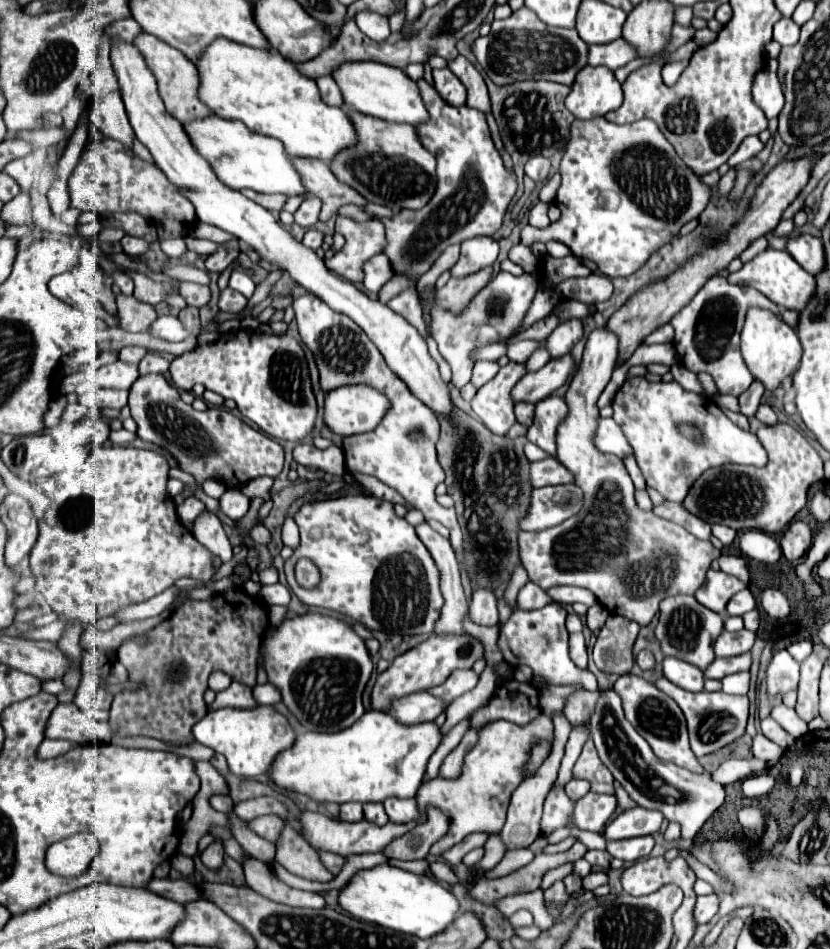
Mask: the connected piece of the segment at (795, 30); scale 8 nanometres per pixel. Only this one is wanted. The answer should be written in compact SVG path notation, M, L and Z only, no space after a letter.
M782 18L774 26L774 40L782 46L792 46L798 42L800 26L792 18Z

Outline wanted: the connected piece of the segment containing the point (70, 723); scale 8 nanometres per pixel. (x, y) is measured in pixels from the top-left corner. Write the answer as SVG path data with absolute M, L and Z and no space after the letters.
M58 704L48 720L46 738L66 738L76 740L78 744L102 744L100 740L110 742L112 728L108 722L100 722L100 726L92 726L92 722L94 720L84 722L74 704Z

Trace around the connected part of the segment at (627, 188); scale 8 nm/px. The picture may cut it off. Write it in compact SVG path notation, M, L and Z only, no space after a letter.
M606 118L574 120L570 142L560 162L560 176L562 186L554 200L562 212L560 220L542 230L525 226L520 243L530 247L534 242L558 240L566 244L574 256L596 262L598 270L608 278L634 274L658 248L668 244L686 222L698 218L712 198L710 188L700 182L700 176L684 166L672 144L660 134L656 122L648 118L622 126L612 124Z

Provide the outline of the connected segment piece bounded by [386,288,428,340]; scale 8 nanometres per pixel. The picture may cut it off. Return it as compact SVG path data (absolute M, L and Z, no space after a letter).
M408 288L408 290L404 290L402 294L398 294L398 296L394 296L392 300L388 300L388 304L386 304L390 310L394 310L396 314L400 314L402 318L406 318L416 330L420 330L420 334L422 334L422 338L426 340L428 336L426 336L426 322L424 322L424 318L422 318L422 308L420 308L420 304L418 304L418 292L416 292L416 288Z

